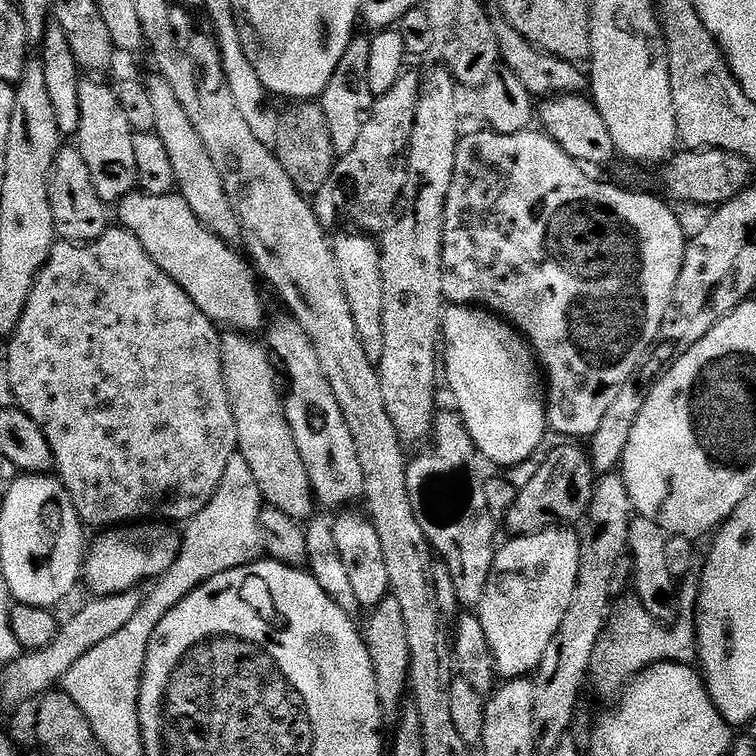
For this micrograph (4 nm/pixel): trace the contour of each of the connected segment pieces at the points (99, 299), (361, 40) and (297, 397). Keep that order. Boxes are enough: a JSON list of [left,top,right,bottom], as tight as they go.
[[8,226,237,530],[318,35,374,157],[266,314,364,510]]

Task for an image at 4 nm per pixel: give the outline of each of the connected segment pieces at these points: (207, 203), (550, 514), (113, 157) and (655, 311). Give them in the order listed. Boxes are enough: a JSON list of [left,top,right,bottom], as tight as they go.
[[146,74,242,242],[508,442,594,537],[75,82,137,205],[442,130,686,438]]

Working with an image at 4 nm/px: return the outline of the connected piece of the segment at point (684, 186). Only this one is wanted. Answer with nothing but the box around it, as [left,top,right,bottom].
[660,148,754,206]

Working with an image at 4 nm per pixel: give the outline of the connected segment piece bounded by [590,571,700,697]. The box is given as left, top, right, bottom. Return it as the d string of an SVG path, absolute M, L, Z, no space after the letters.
M695 571L688 572L678 584L678 595L674 600L676 625L673 628L663 628L656 621L657 617L646 611L639 600L629 598L629 600L622 601L621 604L619 601L592 655L591 687L593 684L598 691L615 697L625 685L635 680L652 664L692 664L698 656L696 651L696 599L699 593L699 575Z

